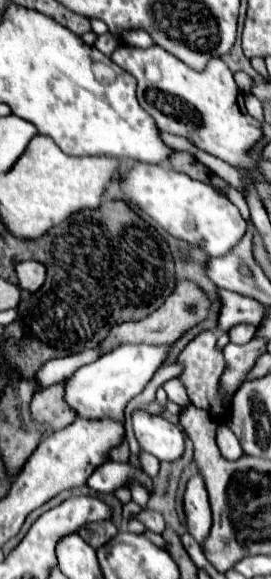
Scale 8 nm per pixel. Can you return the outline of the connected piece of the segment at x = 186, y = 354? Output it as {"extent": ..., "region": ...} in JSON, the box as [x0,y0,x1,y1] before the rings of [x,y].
{"extent":[176,330,228,420],"region":[[[204,330],[198,336],[194,336],[194,340],[178,354],[176,362],[184,368],[178,380],[184,384],[190,402],[198,408],[208,410],[216,420],[224,420],[228,406],[218,396],[218,380],[220,374],[224,372],[224,358],[222,358],[222,350],[216,350],[216,336],[212,334],[212,330]]]}

